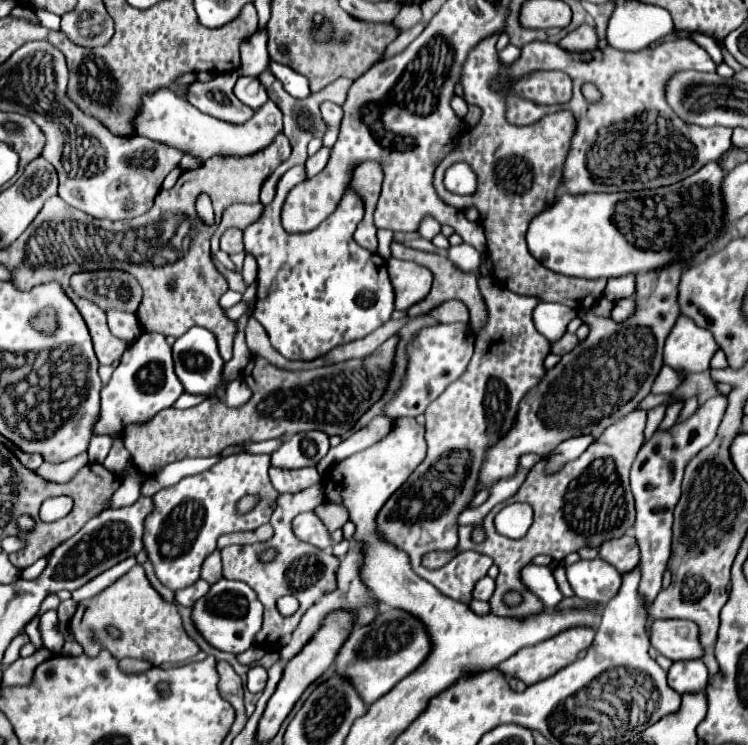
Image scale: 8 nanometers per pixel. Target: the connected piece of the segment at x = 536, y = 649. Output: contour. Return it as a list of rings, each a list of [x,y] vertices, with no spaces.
[[[579,626],[579,630],[567,630],[567,634],[557,634],[555,638],[551,638],[551,642],[541,642],[539,646],[527,646],[527,648],[519,650],[519,654],[513,654],[511,658],[507,658],[507,662],[501,662],[499,670],[507,678],[515,676],[515,678],[523,680],[527,686],[535,684],[539,680],[553,676],[555,672],[559,672],[567,664],[575,662],[577,654],[591,646],[593,636],[595,636],[595,630],[587,630],[587,626]]]

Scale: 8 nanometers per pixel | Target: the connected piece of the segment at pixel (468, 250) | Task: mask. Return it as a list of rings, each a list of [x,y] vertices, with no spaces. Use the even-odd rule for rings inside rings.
[[[465,242],[459,244],[459,246],[451,246],[449,248],[449,258],[451,262],[463,270],[463,272],[473,272],[479,276],[479,262],[481,262],[481,256],[479,252],[473,248],[473,246],[467,246]]]

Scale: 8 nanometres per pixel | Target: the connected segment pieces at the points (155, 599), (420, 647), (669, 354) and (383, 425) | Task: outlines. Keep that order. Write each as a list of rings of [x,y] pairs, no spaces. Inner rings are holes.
[[[135,564],[127,574],[123,574],[123,578],[119,578],[119,582],[113,582],[97,596],[79,602],[69,626],[87,656],[97,656],[105,648],[119,660],[133,656],[159,666],[163,662],[185,662],[199,652],[199,646],[183,630],[177,608],[165,602],[151,588],[143,566],[139,564]],[[107,626],[117,626],[121,630],[121,638],[111,638],[107,634]]]
[[[379,604],[379,614],[373,622],[359,626],[351,632],[339,656],[335,660],[337,672],[347,676],[359,690],[365,704],[373,704],[387,694],[399,680],[419,668],[431,652],[431,640],[425,626],[405,610],[393,610],[387,604]]]
[[[681,314],[666,338],[663,364],[683,374],[705,372],[709,370],[709,360],[715,350],[719,350],[719,346],[715,344],[713,334]]]
[[[375,416],[367,426],[363,426],[363,428],[357,430],[357,432],[353,432],[353,434],[351,434],[349,438],[345,438],[339,446],[331,448],[331,450],[327,452],[327,456],[319,462],[321,470],[325,468],[325,472],[327,472],[327,468],[331,468],[333,462],[341,462],[341,458],[347,458],[347,456],[351,456],[351,454],[355,454],[355,452],[361,452],[363,448],[379,442],[379,440],[391,430],[389,422],[391,422],[391,418]]]

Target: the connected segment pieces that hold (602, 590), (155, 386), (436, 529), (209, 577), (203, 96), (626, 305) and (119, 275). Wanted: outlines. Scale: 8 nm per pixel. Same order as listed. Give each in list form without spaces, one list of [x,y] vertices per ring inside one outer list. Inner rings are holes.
[[[601,558],[567,566],[567,580],[575,596],[599,604],[607,604],[621,586],[621,574]]]
[[[143,332],[121,356],[119,366],[115,368],[111,380],[101,390],[101,414],[99,422],[95,422],[93,434],[107,434],[113,438],[109,456],[105,458],[105,466],[111,472],[121,472],[127,462],[131,460],[121,434],[125,426],[129,424],[145,424],[149,422],[159,410],[171,408],[175,400],[183,394],[183,384],[173,372],[173,358],[171,358],[171,346],[165,342],[163,334],[157,332]]]
[[[489,276],[479,278],[479,290],[483,290],[483,300],[487,300],[487,326],[483,326],[483,334],[475,336],[473,358],[465,374],[425,410],[425,440],[429,452],[377,516],[379,532],[409,554],[413,570],[445,596],[465,604],[469,604],[475,582],[487,574],[493,560],[471,550],[459,552],[437,570],[421,566],[421,560],[427,552],[453,552],[457,548],[457,516],[473,500],[473,488],[485,450],[513,426],[519,400],[529,388],[539,384],[545,374],[543,358],[551,348],[551,342],[535,330],[531,318],[541,298],[515,294],[497,278]]]
[[[219,550],[211,552],[211,554],[205,558],[205,562],[203,562],[203,566],[201,566],[201,578],[207,580],[209,584],[215,584],[219,578],[223,578],[223,576],[221,576],[221,556],[219,556]]]
[[[217,74],[211,82],[193,82],[187,88],[187,100],[199,108],[201,112],[231,122],[231,124],[243,124],[253,116],[253,110],[249,106],[243,106],[239,98],[233,94],[233,86],[237,82],[239,74]]]
[[[621,298],[615,302],[613,306],[613,320],[615,322],[623,322],[629,314],[633,314],[633,298]]]
[[[125,270],[77,272],[71,276],[71,286],[79,296],[93,300],[103,310],[115,308],[115,310],[123,310],[123,312],[137,312],[137,306],[141,304],[141,286],[139,286],[137,278]]]

